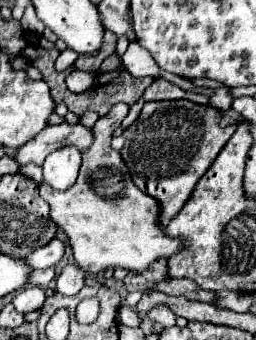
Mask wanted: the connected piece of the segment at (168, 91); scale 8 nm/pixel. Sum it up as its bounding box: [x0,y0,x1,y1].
[143,78,209,104]

